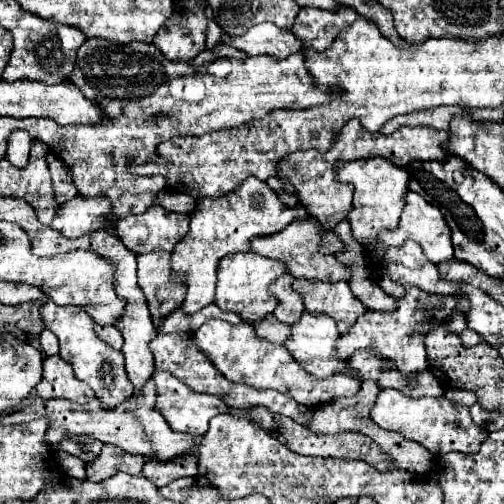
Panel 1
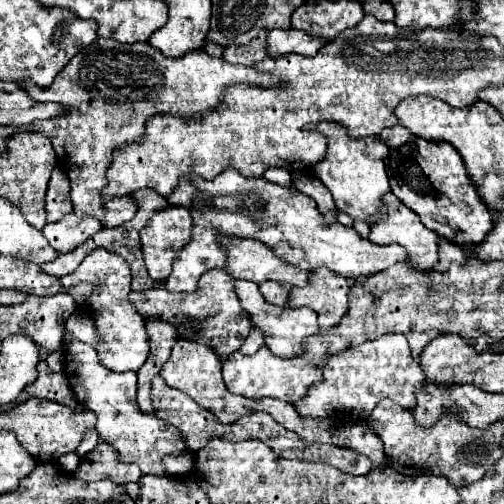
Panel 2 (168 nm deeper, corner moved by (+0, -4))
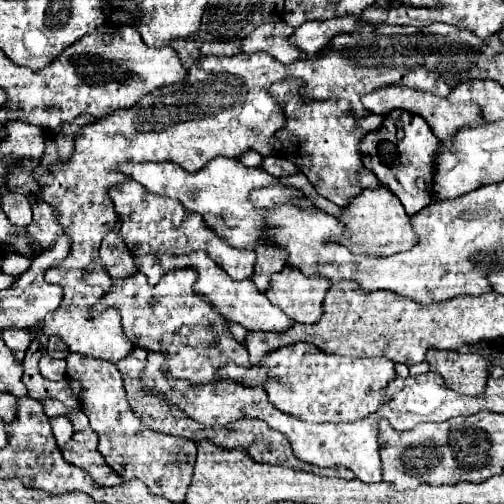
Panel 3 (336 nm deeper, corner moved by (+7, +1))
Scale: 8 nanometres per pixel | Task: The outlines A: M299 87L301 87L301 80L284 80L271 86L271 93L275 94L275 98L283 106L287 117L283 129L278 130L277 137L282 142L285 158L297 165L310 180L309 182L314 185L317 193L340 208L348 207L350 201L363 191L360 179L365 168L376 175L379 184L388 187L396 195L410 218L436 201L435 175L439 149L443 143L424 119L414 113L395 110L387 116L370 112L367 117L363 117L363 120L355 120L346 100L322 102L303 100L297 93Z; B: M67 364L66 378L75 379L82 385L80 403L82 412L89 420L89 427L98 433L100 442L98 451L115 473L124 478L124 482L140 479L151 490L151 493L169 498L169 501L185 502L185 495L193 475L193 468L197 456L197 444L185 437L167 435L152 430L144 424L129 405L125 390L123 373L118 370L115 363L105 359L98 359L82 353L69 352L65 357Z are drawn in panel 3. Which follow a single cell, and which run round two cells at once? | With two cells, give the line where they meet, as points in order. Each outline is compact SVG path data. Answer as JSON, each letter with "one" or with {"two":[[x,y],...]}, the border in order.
{"A":{"two":[[385,116],[379,127],[371,131],[358,146],[365,167]]},"B":"one"}

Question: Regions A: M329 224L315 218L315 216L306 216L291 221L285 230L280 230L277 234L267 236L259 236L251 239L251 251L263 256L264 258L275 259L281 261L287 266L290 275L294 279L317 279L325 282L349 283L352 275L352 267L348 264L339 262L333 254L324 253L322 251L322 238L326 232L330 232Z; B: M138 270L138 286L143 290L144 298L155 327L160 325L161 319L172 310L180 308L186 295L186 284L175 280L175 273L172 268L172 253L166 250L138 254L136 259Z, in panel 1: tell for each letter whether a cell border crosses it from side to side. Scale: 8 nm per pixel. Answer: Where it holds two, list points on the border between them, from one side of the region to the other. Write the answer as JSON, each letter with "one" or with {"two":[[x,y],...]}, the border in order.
{"A":"one","B":"one"}

